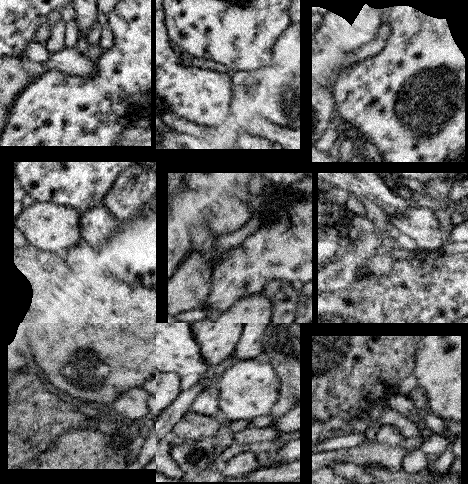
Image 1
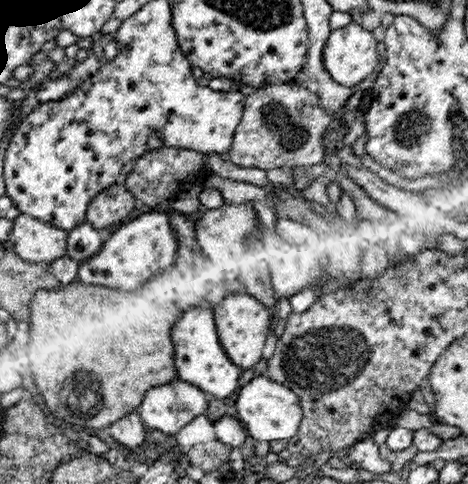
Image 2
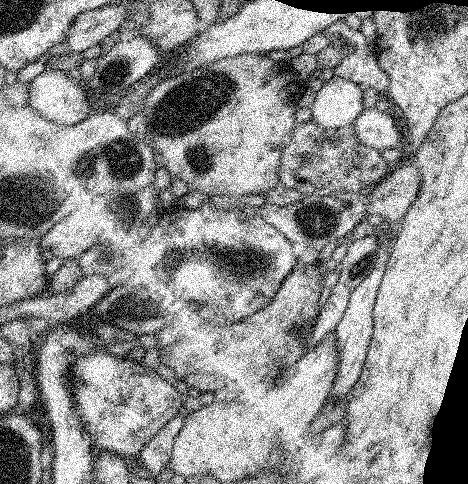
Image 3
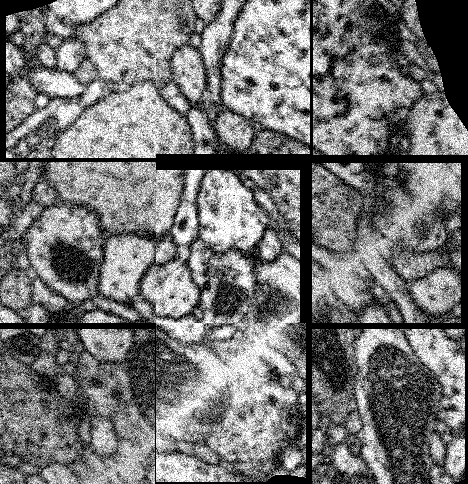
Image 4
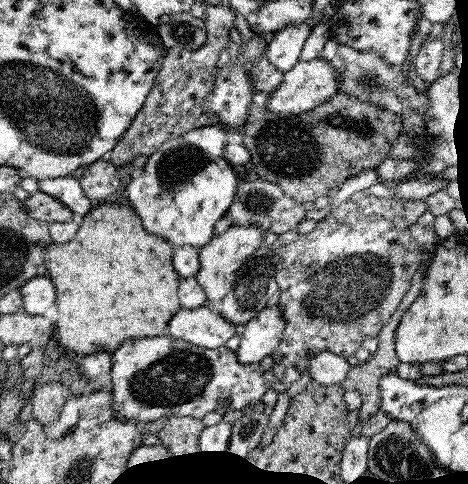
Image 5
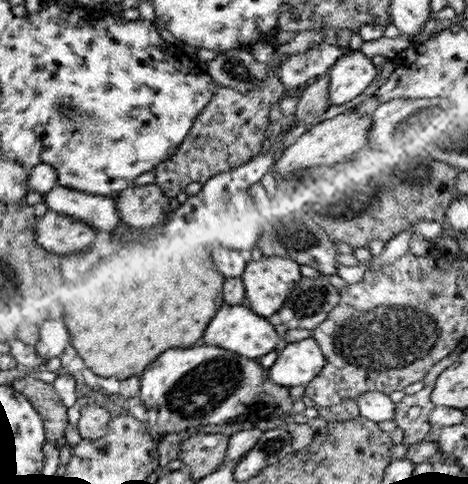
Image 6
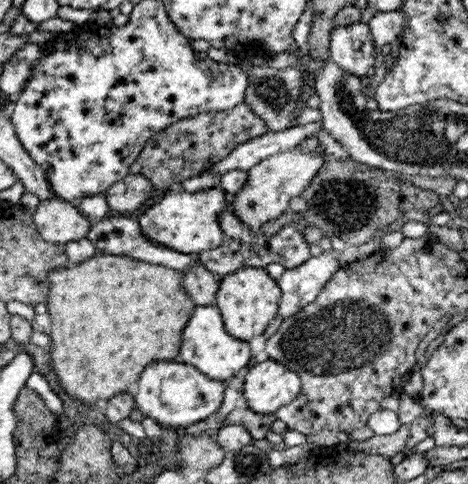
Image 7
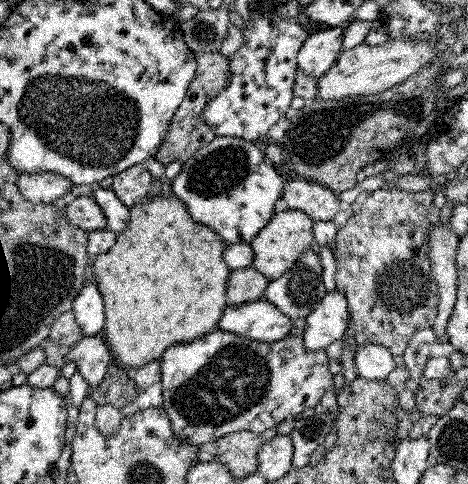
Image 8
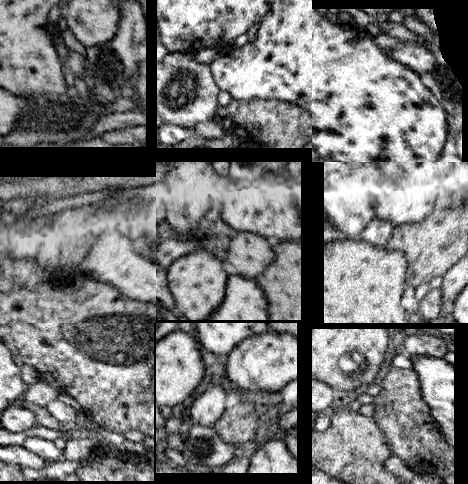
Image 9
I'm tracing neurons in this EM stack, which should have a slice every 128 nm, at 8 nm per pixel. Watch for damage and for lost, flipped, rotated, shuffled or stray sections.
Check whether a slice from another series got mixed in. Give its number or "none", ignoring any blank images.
3

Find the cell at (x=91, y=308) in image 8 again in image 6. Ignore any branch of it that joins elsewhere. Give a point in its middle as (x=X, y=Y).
(x=54, y=340)

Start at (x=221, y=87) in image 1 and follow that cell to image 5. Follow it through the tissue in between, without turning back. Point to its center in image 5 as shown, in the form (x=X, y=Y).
(x=56, y=76)

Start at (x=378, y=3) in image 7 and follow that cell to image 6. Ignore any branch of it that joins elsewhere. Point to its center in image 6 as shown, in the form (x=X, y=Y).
(x=411, y=11)

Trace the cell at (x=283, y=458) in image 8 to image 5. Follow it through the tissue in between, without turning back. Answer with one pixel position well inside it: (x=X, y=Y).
(x=215, y=441)

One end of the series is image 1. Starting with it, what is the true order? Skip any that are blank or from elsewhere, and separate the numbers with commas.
1, 2, 9, 7, 4, 6, 5, 8

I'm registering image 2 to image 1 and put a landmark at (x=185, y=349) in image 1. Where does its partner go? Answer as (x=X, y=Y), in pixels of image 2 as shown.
(x=203, y=356)

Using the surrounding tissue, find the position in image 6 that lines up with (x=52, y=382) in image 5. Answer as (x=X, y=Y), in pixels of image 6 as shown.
(x=91, y=400)

